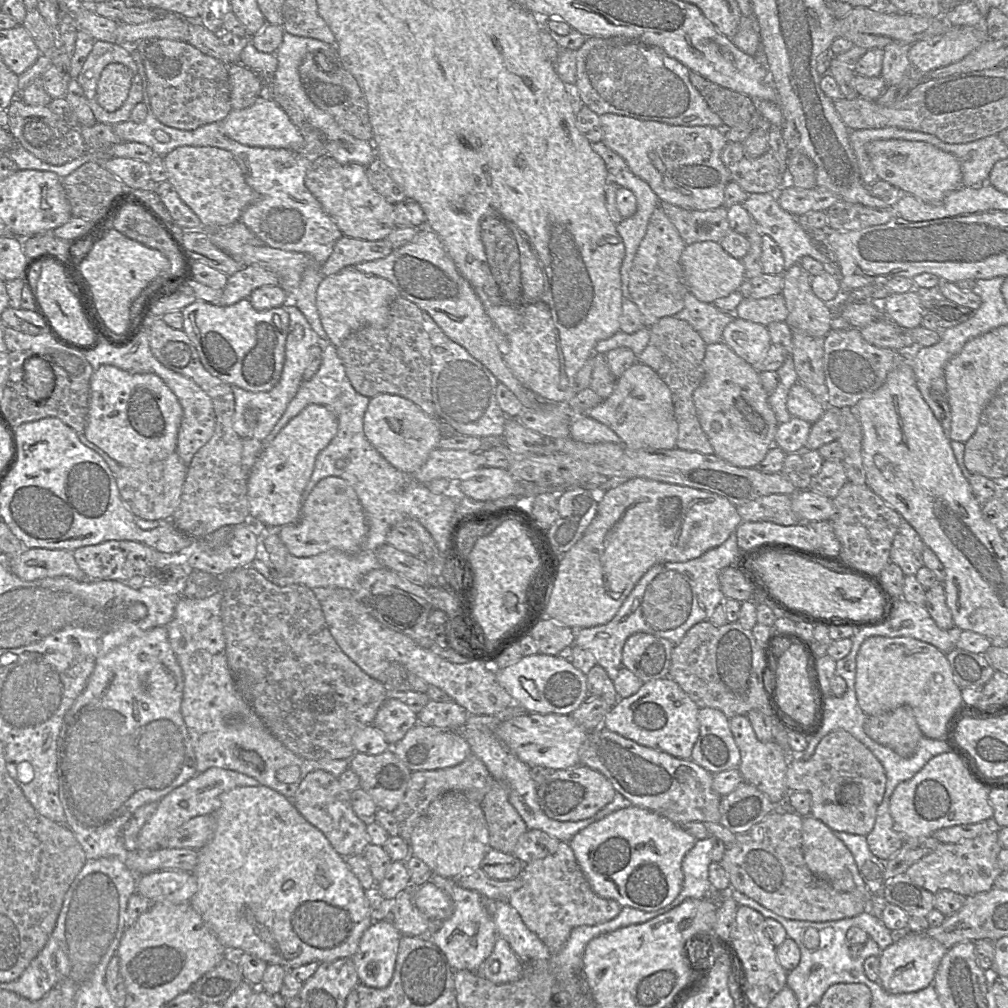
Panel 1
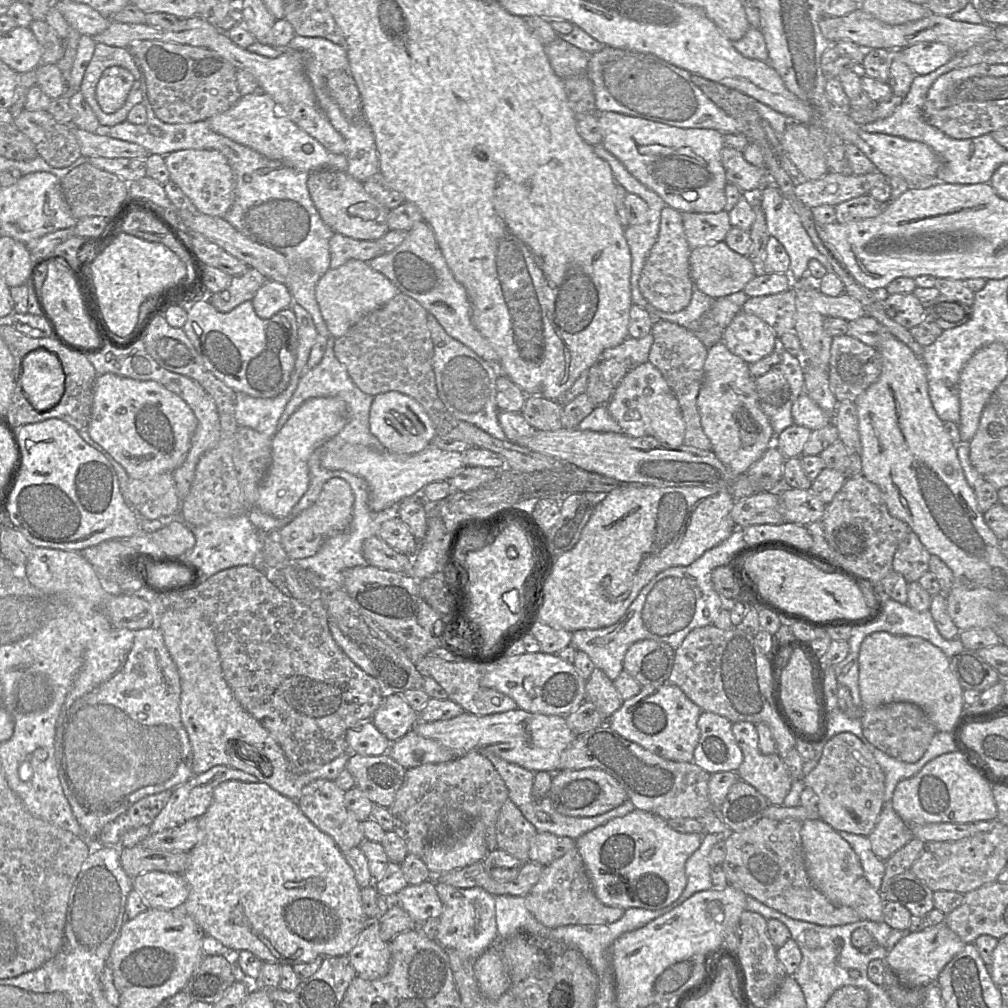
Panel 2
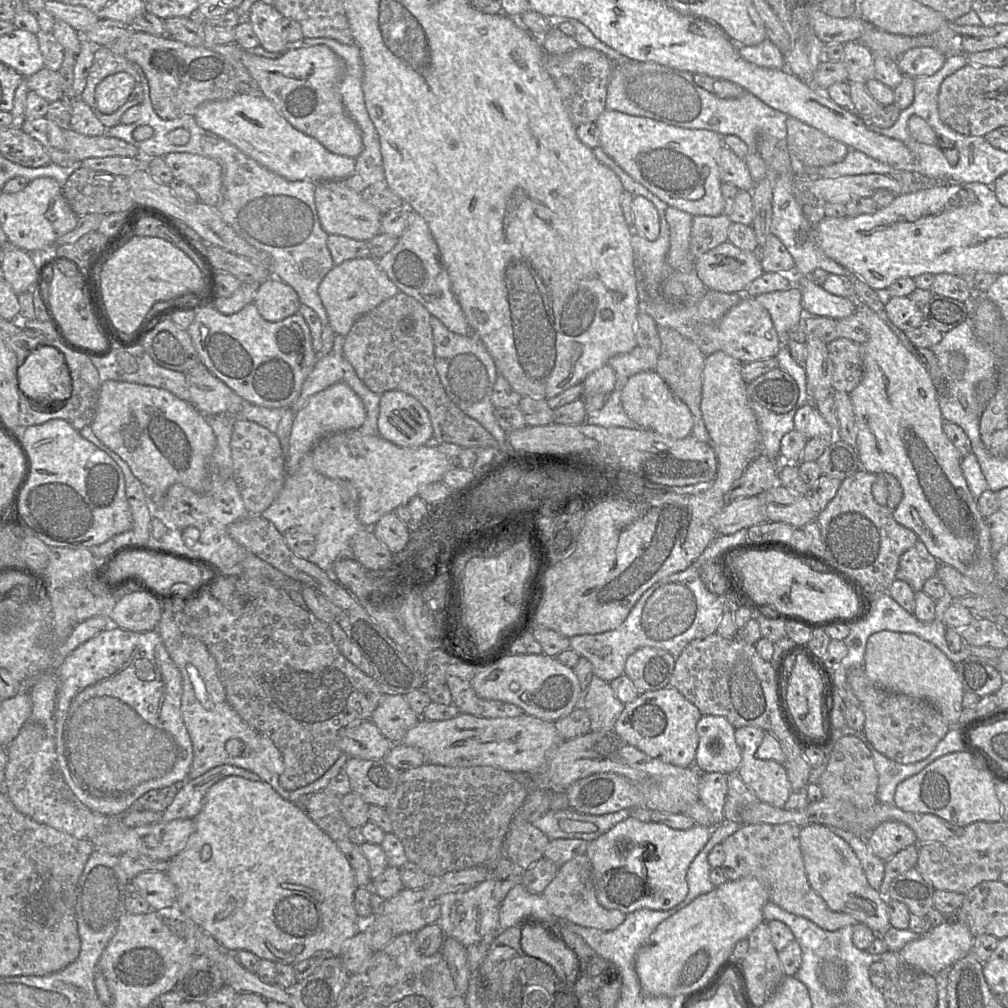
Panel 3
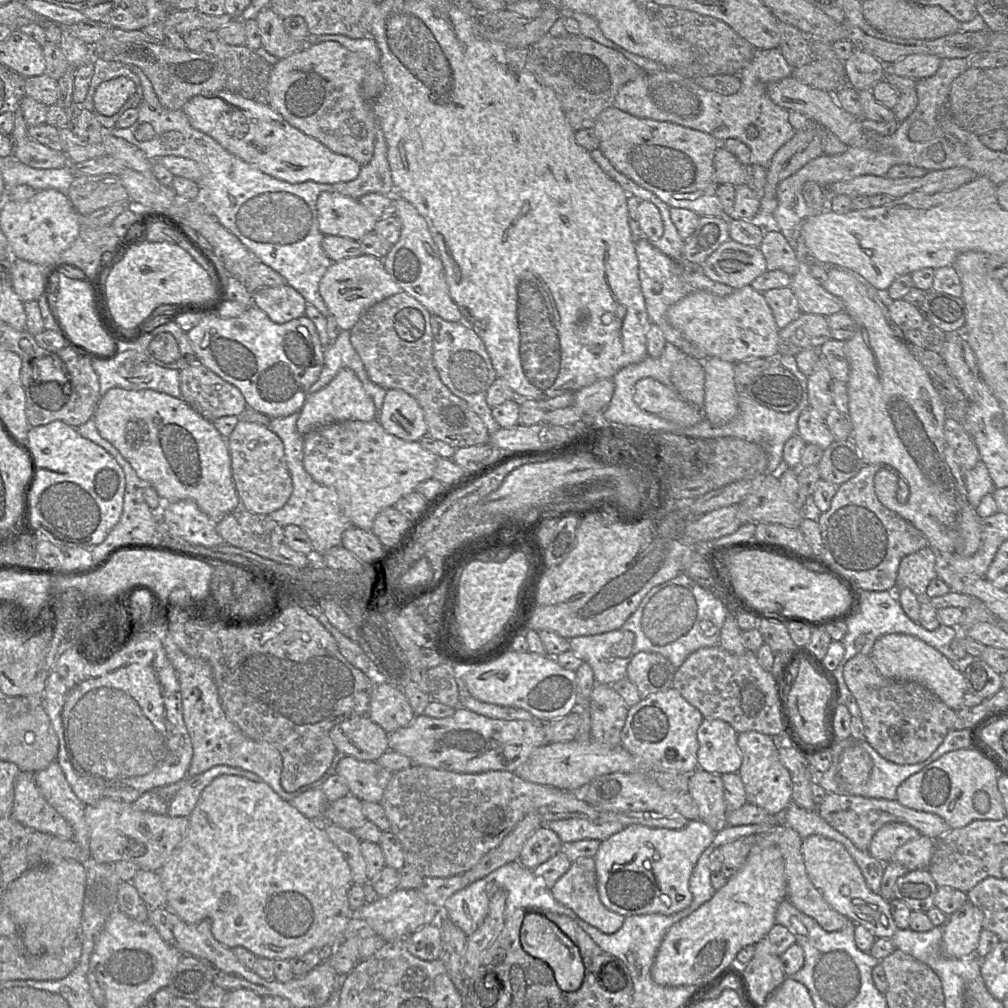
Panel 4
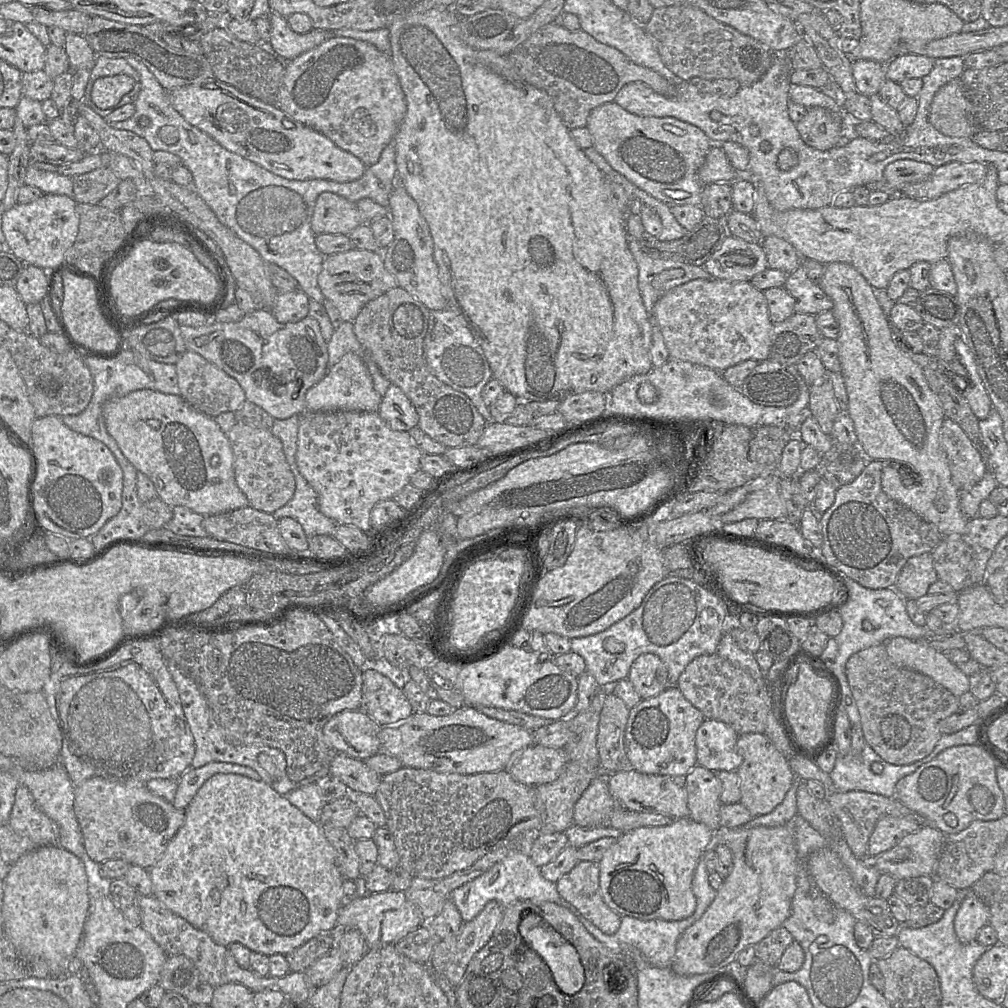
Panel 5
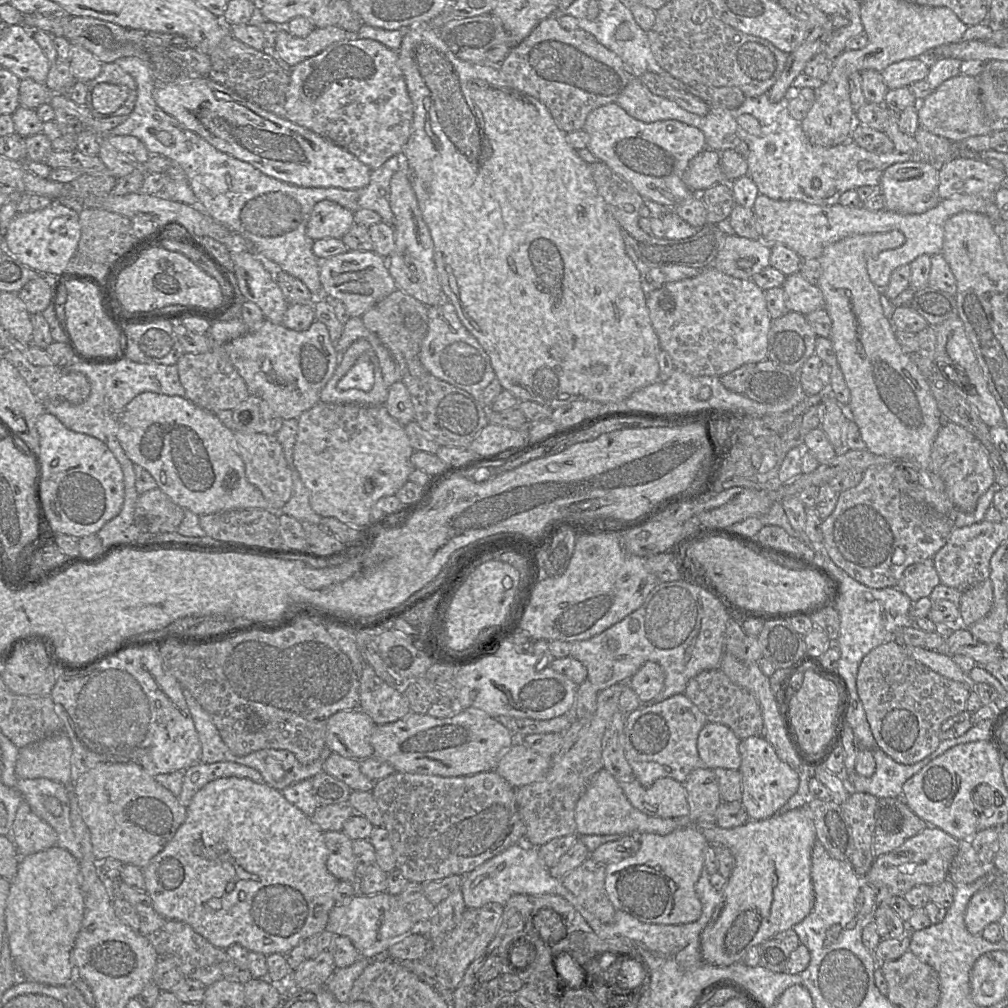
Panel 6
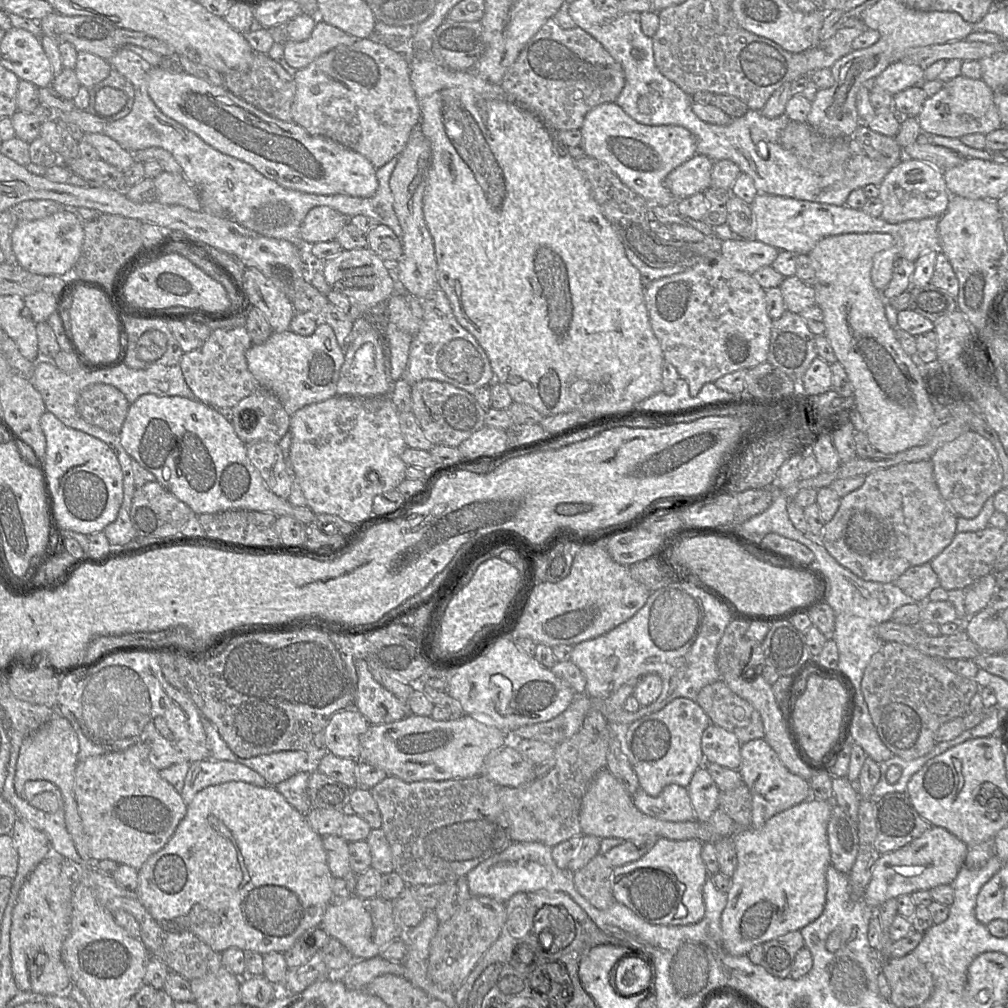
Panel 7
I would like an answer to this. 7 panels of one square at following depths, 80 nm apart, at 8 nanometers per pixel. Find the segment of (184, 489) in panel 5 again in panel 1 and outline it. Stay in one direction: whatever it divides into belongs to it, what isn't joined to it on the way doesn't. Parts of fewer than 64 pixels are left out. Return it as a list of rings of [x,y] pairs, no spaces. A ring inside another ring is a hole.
[[[102,365],[91,376],[84,434],[120,466],[138,468],[176,452],[182,418],[177,397],[155,374],[132,374]]]

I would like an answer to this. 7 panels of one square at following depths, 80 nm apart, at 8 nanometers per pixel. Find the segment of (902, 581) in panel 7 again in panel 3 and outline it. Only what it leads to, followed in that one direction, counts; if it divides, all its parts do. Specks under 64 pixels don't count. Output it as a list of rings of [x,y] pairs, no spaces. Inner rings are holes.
[[[918,540],[901,555],[896,578],[908,583],[915,592],[921,591],[925,582],[936,575],[939,564],[925,544]]]

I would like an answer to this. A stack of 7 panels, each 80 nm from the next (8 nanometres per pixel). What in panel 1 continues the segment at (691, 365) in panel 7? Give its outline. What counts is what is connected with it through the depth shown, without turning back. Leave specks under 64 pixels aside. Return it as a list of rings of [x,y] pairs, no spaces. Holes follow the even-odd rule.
[[[735,317],[724,328],[722,342],[753,366],[761,361],[771,338],[766,326]]]

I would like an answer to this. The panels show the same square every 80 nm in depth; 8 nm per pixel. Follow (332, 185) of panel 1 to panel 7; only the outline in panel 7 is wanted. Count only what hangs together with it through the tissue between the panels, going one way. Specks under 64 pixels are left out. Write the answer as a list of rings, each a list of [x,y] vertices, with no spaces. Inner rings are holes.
[[[316,206],[306,214],[301,227],[300,238],[305,246],[335,239],[348,223],[348,218],[328,206]]]

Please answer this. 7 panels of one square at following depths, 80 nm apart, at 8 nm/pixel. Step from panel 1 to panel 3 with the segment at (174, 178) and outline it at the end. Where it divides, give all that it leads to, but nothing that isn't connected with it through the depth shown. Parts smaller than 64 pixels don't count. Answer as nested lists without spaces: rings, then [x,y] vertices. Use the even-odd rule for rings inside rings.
[[[169,153],[164,156],[175,179],[191,186],[199,201],[219,207],[223,201],[223,172],[214,159],[192,153]]]

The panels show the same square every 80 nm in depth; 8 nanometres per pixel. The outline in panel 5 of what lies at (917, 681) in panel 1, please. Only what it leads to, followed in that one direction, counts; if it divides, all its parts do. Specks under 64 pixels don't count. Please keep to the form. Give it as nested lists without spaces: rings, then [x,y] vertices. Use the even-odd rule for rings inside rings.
[[[905,637],[891,638],[885,647],[894,663],[932,678],[953,695],[960,697],[969,691],[969,677],[948,659],[946,653]]]

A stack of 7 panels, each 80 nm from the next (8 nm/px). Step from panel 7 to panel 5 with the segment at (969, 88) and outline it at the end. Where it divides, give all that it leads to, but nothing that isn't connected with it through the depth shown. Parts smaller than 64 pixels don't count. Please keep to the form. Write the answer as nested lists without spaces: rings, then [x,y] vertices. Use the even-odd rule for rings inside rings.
[[[959,78],[943,85],[934,95],[929,122],[949,137],[972,138],[978,130],[972,125],[970,104]]]

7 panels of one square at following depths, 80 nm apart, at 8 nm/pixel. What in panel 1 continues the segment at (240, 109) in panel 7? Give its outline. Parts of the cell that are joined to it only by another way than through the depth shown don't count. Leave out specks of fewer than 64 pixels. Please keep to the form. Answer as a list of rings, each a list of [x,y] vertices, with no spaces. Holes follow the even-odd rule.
[[[268,95],[261,96],[252,106],[232,110],[221,121],[221,131],[229,138],[250,147],[283,148],[297,153],[304,150],[304,138],[285,111]]]

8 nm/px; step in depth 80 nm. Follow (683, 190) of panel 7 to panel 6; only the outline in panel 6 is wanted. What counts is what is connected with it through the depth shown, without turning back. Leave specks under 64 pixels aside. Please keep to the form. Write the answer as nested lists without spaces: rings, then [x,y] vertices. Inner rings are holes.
[[[704,149],[690,160],[682,179],[686,187],[697,195],[715,184],[724,183],[726,178],[721,169],[720,153]]]

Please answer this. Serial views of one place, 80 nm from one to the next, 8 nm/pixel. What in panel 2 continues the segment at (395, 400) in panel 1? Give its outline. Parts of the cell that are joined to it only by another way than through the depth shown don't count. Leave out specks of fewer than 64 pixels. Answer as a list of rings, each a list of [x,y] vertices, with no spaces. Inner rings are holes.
[[[388,391],[373,397],[369,412],[369,429],[385,450],[397,454],[411,455],[421,452],[437,436],[424,408],[413,398],[397,391]]]

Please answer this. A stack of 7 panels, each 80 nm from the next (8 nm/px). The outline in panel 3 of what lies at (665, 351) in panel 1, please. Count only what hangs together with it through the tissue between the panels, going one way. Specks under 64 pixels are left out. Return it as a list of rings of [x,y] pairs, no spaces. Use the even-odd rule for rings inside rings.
[[[658,326],[658,337],[660,339],[660,353],[655,371],[670,390],[688,406],[693,417],[690,435],[701,442],[710,443],[710,437],[701,413],[703,370],[706,357],[695,343],[674,329]]]

